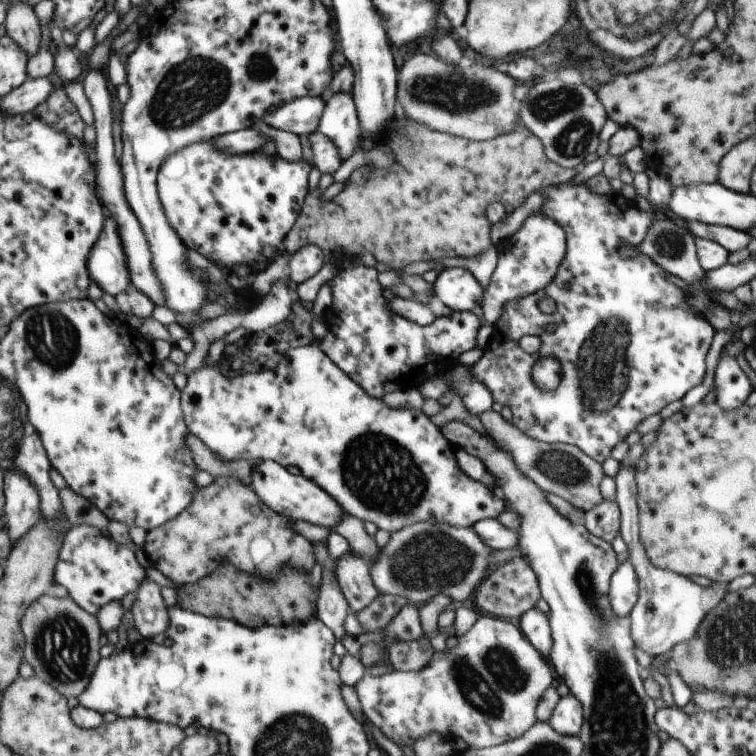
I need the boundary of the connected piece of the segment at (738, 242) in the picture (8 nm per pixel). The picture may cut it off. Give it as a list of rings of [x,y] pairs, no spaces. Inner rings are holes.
[[[684,220],[684,222],[688,224],[688,230],[692,236],[717,242],[729,253],[746,249],[746,246],[750,244],[748,232],[740,232],[740,230],[734,230],[730,227],[709,225],[696,220]]]

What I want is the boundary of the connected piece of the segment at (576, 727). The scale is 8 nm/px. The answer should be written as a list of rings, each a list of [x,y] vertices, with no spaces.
[[[572,694],[560,697],[549,720],[550,726],[562,736],[579,736],[583,722],[582,702],[576,700],[576,696]]]

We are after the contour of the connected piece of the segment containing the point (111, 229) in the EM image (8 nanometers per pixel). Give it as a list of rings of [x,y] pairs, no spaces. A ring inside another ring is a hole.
[[[109,216],[105,232],[90,257],[89,271],[93,280],[114,297],[132,288],[128,256],[124,252],[118,224],[112,216]]]

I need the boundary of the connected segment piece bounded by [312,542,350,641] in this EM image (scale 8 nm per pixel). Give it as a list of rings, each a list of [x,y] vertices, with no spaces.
[[[314,542],[313,551],[322,568],[322,580],[318,598],[318,612],[315,616],[321,619],[337,635],[340,641],[347,632],[344,621],[348,614],[348,602],[336,580],[336,564],[328,552],[326,542]]]

